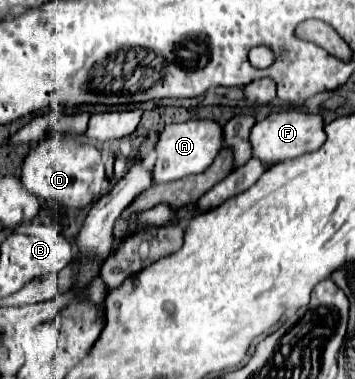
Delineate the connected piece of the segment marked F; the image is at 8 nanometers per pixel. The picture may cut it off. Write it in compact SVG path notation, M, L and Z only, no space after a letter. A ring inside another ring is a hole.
M285 110L285 112L271 112L265 120L257 122L251 130L249 142L251 142L251 156L261 160L263 164L273 166L275 162L293 160L297 156L303 156L307 152L315 152L321 148L325 140L323 132L323 118L319 114L305 114L299 110Z

